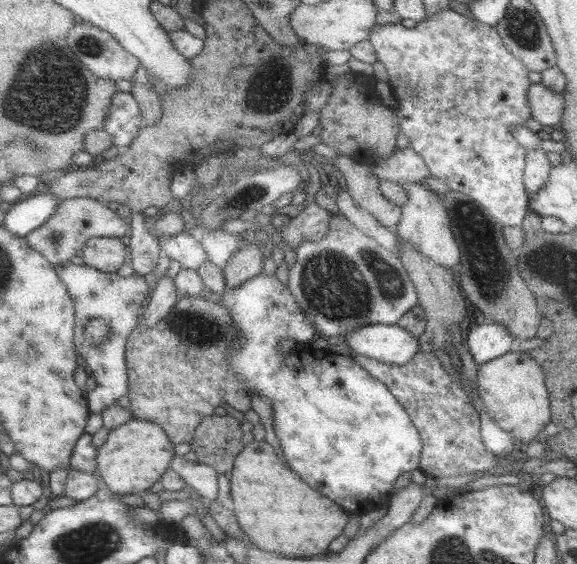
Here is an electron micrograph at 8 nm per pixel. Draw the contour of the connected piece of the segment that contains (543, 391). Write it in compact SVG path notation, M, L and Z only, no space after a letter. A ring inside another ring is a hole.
M527 351L505 353L477 366L478 395L485 411L500 429L521 443L537 441L539 433L552 421L549 388L542 366Z

